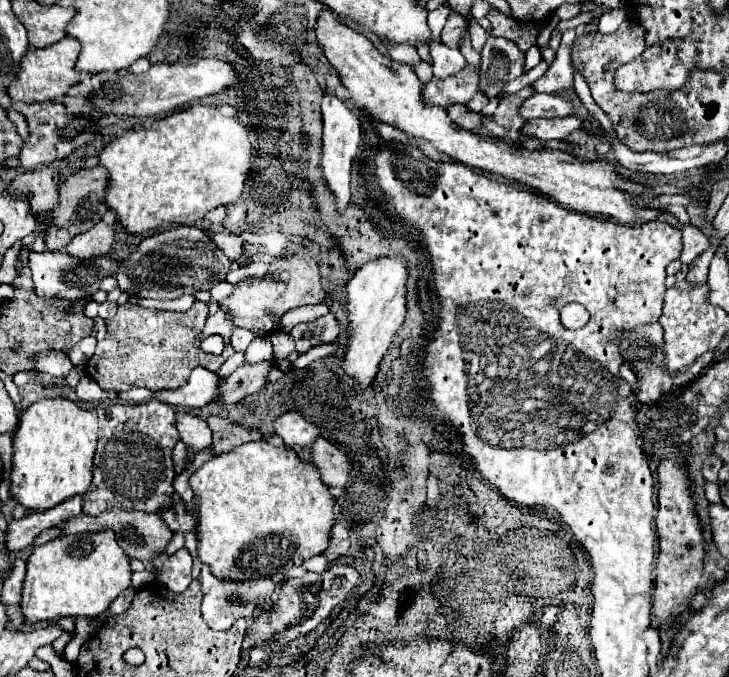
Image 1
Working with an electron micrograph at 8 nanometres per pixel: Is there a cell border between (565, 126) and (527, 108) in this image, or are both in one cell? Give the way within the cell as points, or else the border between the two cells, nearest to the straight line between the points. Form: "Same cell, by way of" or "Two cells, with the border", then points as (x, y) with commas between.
Two cells, with the border (526, 121), (531, 121), (531, 119), (538, 118), (556, 119), (559, 117), (568, 117), (569, 115), (573, 114)

